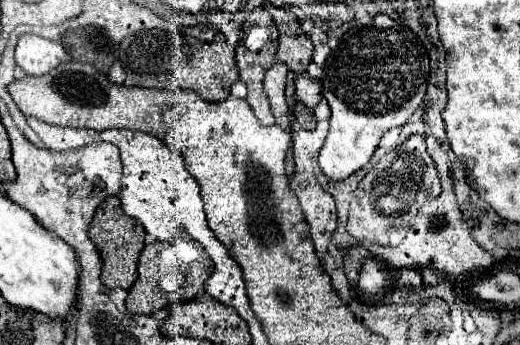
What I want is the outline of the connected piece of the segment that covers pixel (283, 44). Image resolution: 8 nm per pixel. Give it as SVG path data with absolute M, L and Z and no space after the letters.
M294 17L294 21L284 21L284 23L276 23L280 37L278 37L278 51L276 51L276 59L280 63L286 63L290 67L290 71L294 71L296 75L302 75L308 67L308 63L312 61L312 51L314 45L310 41L310 37L302 31L298 19Z

